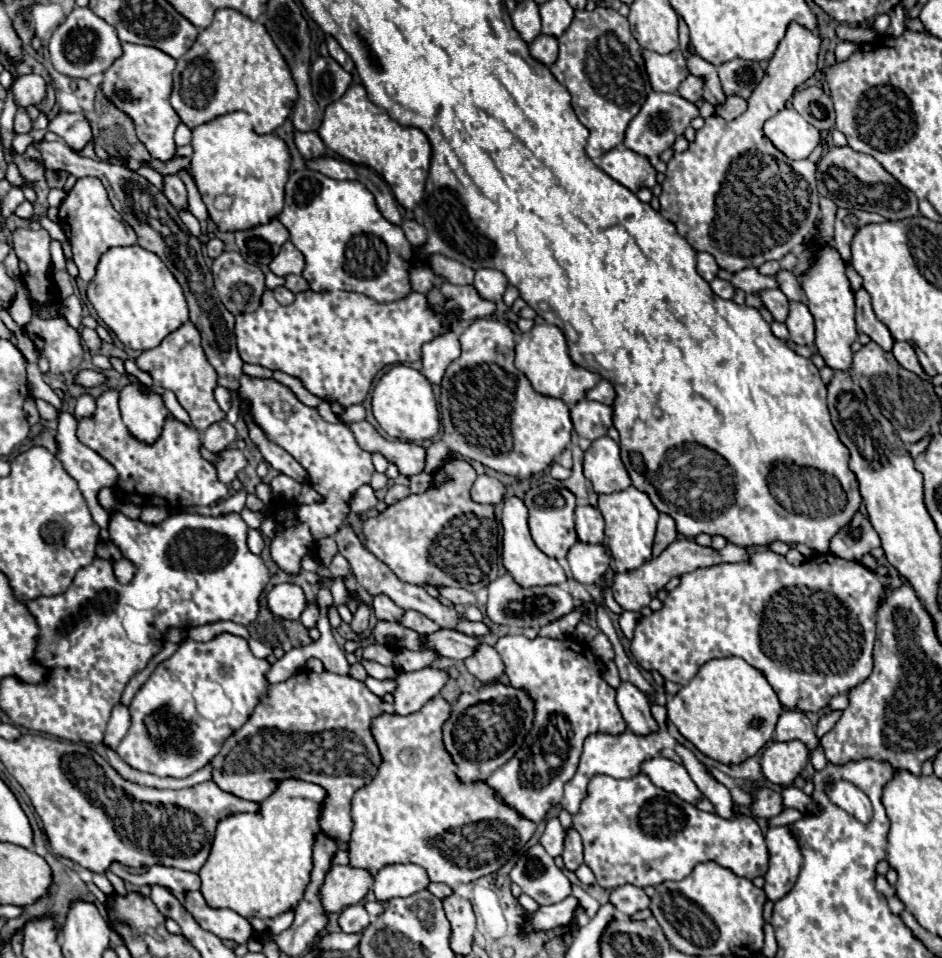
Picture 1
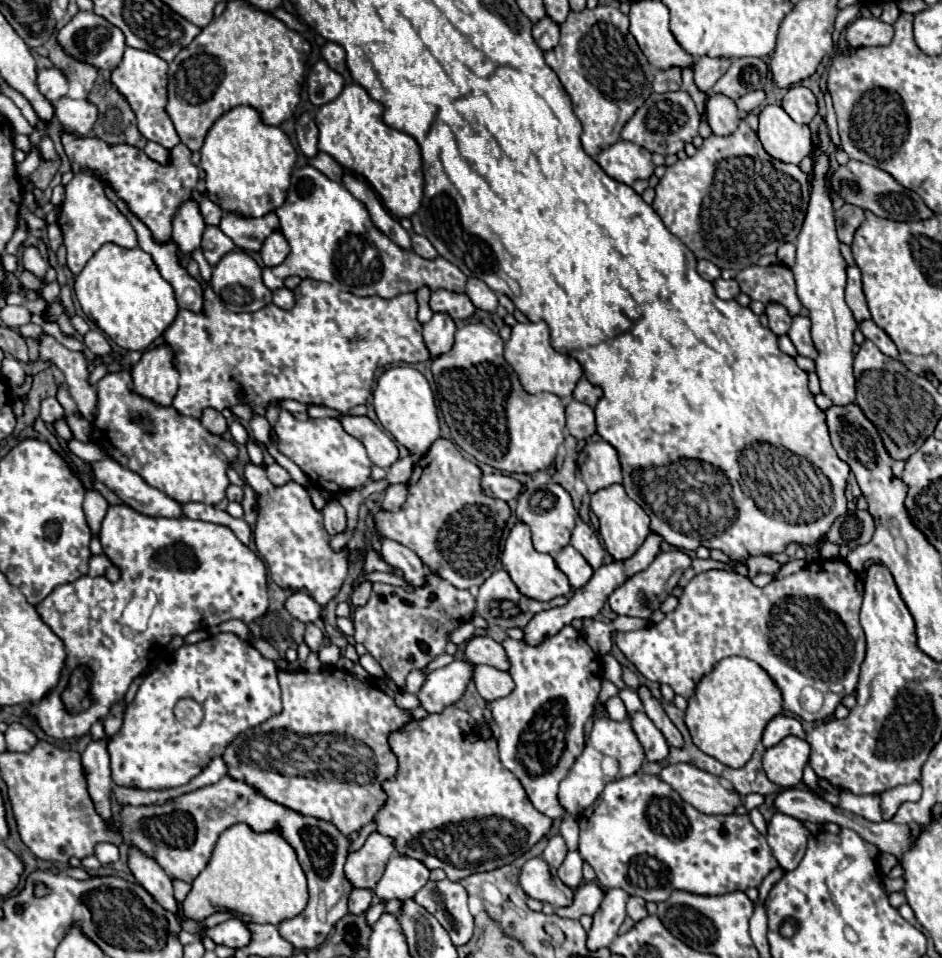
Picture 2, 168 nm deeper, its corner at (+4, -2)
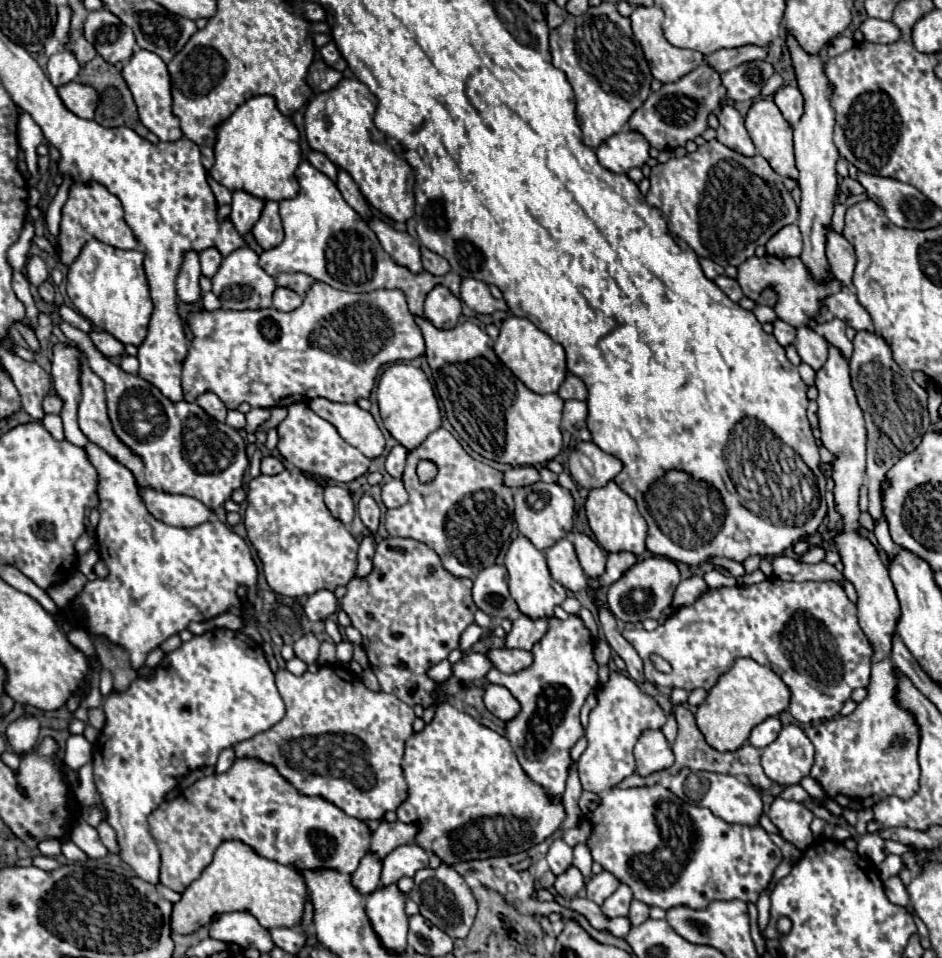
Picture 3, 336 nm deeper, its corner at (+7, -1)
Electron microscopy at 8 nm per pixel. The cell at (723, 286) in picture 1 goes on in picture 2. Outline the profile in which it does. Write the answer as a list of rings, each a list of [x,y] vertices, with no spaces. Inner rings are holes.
[[[724,278],[714,280],[714,288],[716,288],[718,298],[722,298],[722,300],[734,300],[736,294],[740,292],[736,280],[724,280]]]

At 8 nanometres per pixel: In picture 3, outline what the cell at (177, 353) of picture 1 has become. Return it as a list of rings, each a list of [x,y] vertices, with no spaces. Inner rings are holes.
[[[317,281],[305,295],[303,305],[289,313],[281,313],[273,307],[255,311],[219,309],[211,313],[191,313],[187,321],[195,337],[191,341],[191,351],[183,363],[185,401],[195,401],[197,395],[213,391],[227,409],[237,409],[243,401],[247,401],[251,407],[289,407],[291,403],[299,401],[307,403],[313,397],[325,397],[337,403],[355,403],[361,397],[369,397],[375,385],[375,375],[379,373],[383,363],[409,361],[425,353],[421,329],[413,321],[413,315],[407,309],[405,293],[401,289],[347,293]]]

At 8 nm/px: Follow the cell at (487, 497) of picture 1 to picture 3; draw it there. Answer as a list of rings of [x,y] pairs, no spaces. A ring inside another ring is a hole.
[[[515,467],[515,469],[505,471],[505,485],[509,485],[511,489],[533,485],[539,479],[541,477],[539,477],[539,471],[535,467]]]

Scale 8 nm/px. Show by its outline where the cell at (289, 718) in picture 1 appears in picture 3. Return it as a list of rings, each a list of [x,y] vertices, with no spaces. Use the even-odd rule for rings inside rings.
[[[323,665],[317,673],[303,673],[295,677],[287,669],[279,669],[277,689],[285,701],[287,713],[271,729],[253,735],[235,745],[237,757],[257,757],[277,767],[277,771],[297,787],[299,793],[319,795],[343,809],[347,815],[361,821],[383,819],[387,811],[397,811],[407,799],[407,783],[401,769],[403,747],[413,735],[415,713],[409,705],[385,691],[369,691],[361,679],[341,665]]]

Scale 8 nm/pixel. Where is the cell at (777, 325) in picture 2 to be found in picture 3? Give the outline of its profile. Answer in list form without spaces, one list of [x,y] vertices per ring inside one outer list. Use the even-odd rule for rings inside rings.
[[[777,319],[777,321],[773,323],[773,327],[775,327],[773,335],[775,335],[775,339],[777,339],[783,347],[793,345],[793,341],[795,341],[795,333],[797,333],[795,327],[791,327],[789,323],[785,323],[785,321],[781,321],[781,319]]]

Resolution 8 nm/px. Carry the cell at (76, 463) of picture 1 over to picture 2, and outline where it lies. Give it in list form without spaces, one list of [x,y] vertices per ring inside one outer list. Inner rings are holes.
[[[104,458],[100,462],[92,464],[90,478],[102,482],[112,492],[118,494],[118,498],[134,508],[140,514],[146,516],[166,516],[166,518],[178,518],[182,516],[182,508],[178,502],[168,498],[166,494],[160,494],[160,490],[152,490],[138,474],[132,474],[130,470],[124,470],[116,460]]]

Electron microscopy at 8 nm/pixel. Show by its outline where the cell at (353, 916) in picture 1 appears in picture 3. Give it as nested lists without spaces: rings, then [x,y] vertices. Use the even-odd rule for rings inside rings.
[[[371,851],[361,859],[357,871],[353,873],[353,885],[363,895],[367,895],[367,893],[371,893],[379,887],[379,883],[381,883],[381,865],[383,865],[383,861]]]

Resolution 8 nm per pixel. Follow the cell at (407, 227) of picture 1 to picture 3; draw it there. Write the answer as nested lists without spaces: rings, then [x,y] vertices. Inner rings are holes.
[[[421,247],[421,261],[423,261],[423,267],[425,267],[431,275],[441,277],[441,275],[447,275],[447,273],[451,271],[449,263],[447,263],[441,255],[437,255],[437,253],[433,253],[433,251],[425,249],[425,247]]]

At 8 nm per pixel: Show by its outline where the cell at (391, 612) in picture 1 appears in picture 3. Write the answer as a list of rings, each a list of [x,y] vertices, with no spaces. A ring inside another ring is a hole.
[[[387,537],[387,539],[383,539],[383,541],[377,543],[377,551],[375,551],[375,557],[373,557],[373,571],[371,571],[367,577],[353,577],[353,579],[347,583],[347,593],[345,593],[345,597],[341,599],[341,609],[349,615],[351,625],[363,635],[363,649],[365,649],[365,653],[367,653],[367,657],[369,657],[369,665],[371,665],[373,673],[377,675],[379,685],[381,685],[381,689],[383,689],[385,693],[393,693],[395,697],[399,697],[403,703],[407,703],[407,705],[411,705],[411,707],[421,705],[423,709],[427,709],[427,707],[431,707],[431,705],[437,703],[437,699],[433,699],[433,695],[439,691],[439,685],[427,675],[427,671],[429,671],[435,663],[447,659],[447,655],[449,655],[453,649],[459,647],[459,641],[461,641],[463,631],[475,621],[473,617],[475,617],[477,605],[475,605],[475,601],[473,601],[473,597],[471,597],[471,587],[473,587],[471,579],[451,575],[451,573],[443,567],[439,555],[437,555],[433,549],[429,549],[425,543],[421,543],[421,541],[405,539],[405,537]]]

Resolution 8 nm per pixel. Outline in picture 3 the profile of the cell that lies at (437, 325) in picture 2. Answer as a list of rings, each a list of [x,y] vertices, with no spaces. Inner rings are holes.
[[[437,285],[425,299],[425,317],[439,329],[451,329],[459,323],[461,299],[445,285]]]

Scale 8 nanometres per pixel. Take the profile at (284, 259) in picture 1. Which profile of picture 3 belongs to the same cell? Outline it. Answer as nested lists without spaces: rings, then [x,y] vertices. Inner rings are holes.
[[[265,201],[261,217],[255,223],[255,227],[253,227],[253,235],[255,235],[255,239],[259,241],[259,245],[263,249],[271,249],[273,245],[279,245],[283,241],[279,203]]]

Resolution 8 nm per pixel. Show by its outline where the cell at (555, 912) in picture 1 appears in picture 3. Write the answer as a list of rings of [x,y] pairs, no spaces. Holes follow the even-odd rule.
[[[601,871],[599,875],[593,875],[591,881],[587,883],[587,897],[591,901],[595,901],[597,905],[601,905],[609,895],[613,895],[613,891],[619,887],[619,881],[613,873],[609,871]]]

